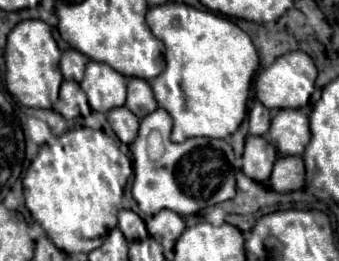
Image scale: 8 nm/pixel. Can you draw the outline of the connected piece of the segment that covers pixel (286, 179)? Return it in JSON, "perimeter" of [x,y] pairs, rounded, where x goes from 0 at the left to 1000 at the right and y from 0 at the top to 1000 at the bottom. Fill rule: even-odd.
{"perimeter":[[[826,602],[796,670],[796,716],[820,739],[861,739],[897,716],[891,602]]]}

